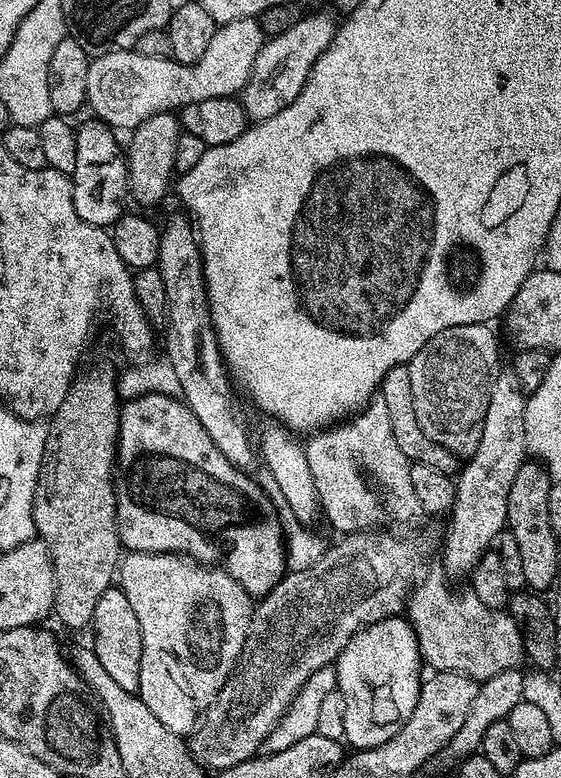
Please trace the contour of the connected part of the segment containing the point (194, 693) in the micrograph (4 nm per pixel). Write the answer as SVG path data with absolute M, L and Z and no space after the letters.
M128 552L118 565L118 587L126 594L134 615L138 617L138 626L142 626L142 662L138 674L139 698L146 702L146 710L150 710L150 714L154 714L154 718L158 718L162 726L166 726L171 732L191 733L200 717L204 715L204 711L210 706L210 702L218 694L218 690L222 690L227 684L228 676L236 667L236 660L242 654L242 646L246 642L246 634L252 621L253 597L242 590L242 586L234 582L234 578L230 578L230 574L225 572L223 567L197 564L186 556L173 556L171 552Z

